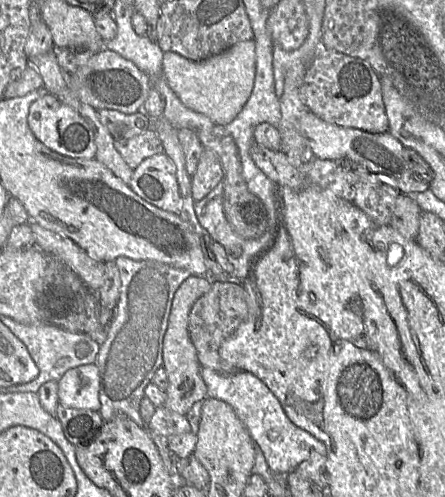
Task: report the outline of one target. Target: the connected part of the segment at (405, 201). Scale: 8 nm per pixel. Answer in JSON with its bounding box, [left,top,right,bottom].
[389,193,421,240]

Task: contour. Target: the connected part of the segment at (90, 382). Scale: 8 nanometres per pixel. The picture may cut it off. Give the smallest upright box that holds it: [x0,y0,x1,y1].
[57,364,99,411]

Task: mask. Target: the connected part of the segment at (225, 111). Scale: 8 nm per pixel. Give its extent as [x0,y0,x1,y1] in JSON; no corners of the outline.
[162,39,256,125]

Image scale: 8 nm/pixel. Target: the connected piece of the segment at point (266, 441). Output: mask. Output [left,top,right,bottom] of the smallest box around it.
[200,366,326,475]

